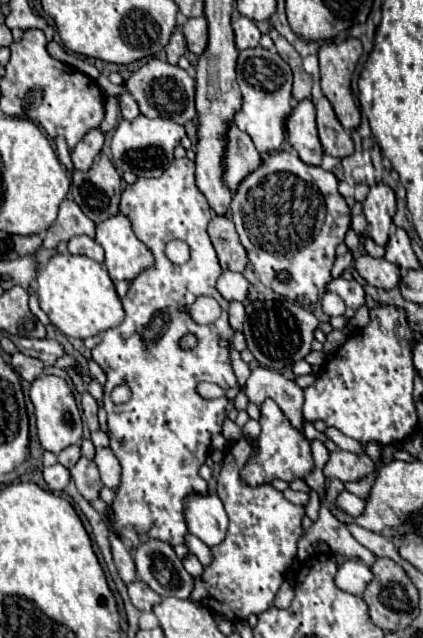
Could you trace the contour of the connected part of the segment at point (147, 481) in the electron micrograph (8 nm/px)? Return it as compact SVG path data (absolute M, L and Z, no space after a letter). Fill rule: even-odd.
M188 158L174 160L160 178L156 180L138 178L134 184L126 186L122 192L120 212L132 222L134 234L152 252L154 264L148 266L130 282L130 288L122 298L126 318L118 326L104 330L102 342L92 350L92 360L98 362L106 374L104 410L108 412L108 438L110 438L110 448L114 456L120 460L122 468L120 486L114 492L112 504L108 506L110 510L108 520L114 532L122 540L128 540L132 544L132 550L136 550L138 544L150 538L158 538L162 542L168 542L170 546L178 546L184 544L184 536L188 534L184 520L184 500L190 494L208 494L208 484L206 480L200 478L198 470L210 454L212 436L222 432L228 406L226 396L216 400L200 398L196 394L196 384L202 380L214 382L220 388L232 388L238 384L232 370L230 352L228 348L220 348L218 344L218 338L228 338L228 340L232 338L232 326L228 322L228 302L220 296L220 292L216 292L216 282L222 273L222 268L208 236L207 227L212 211L204 194L196 186L194 162L190 162ZM170 240L184 240L188 244L190 260L186 264L174 264L166 258L164 246ZM202 294L216 298L222 308L220 318L208 326L200 326L190 316L180 312L182 306L192 304L194 298ZM188 332L196 334L198 344L194 350L180 350L178 340ZM120 382L126 382L132 390L128 404L112 404L110 400L110 390Z

